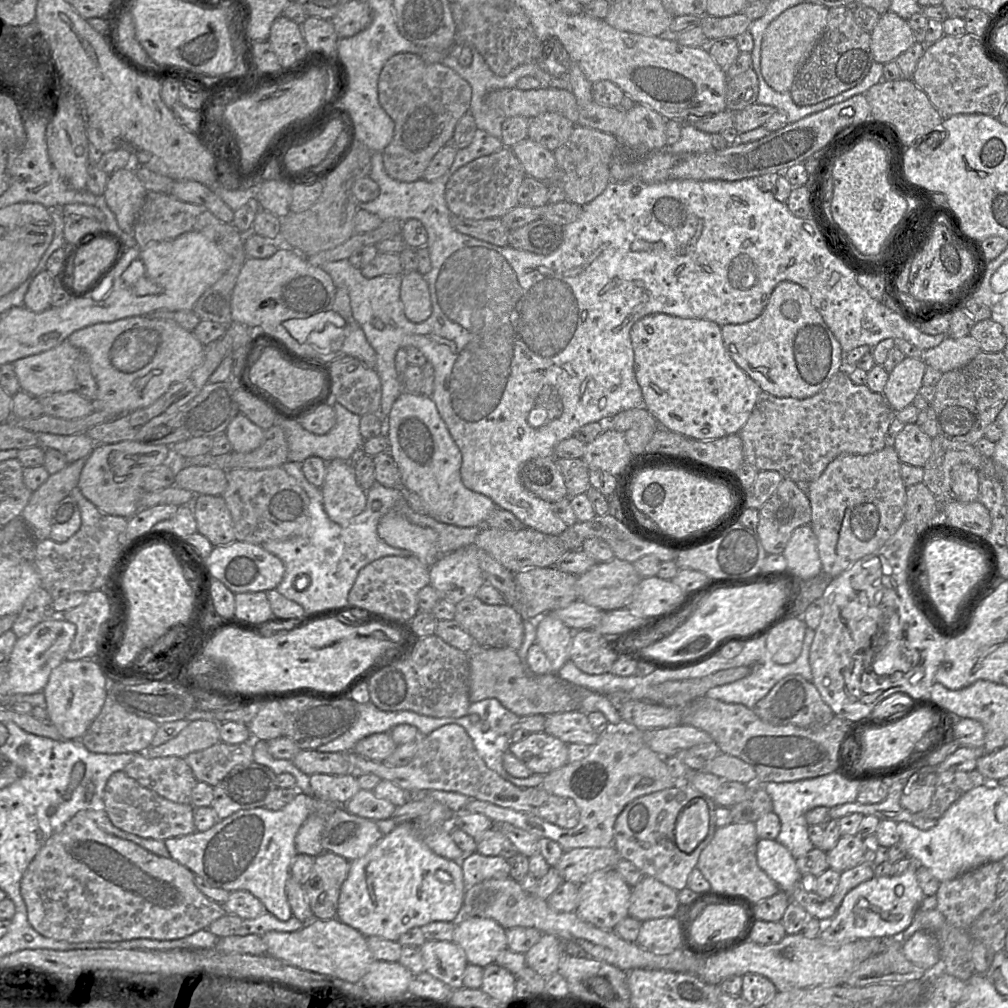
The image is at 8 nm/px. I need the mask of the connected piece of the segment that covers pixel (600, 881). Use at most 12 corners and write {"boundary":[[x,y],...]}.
{"boundary":[[615,868],[579,884],[575,913],[614,930],[631,889]]}

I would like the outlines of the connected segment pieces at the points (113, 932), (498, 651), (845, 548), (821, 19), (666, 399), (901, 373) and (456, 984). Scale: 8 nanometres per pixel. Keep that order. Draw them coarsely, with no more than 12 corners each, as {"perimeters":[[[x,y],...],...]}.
{"perimeters":[[[79,811],[22,876],[68,942],[175,940],[225,914],[193,873]],[[517,651],[469,654],[471,703],[519,717],[578,710],[596,693],[531,673]],[[896,450],[841,454],[808,484],[822,572],[905,521]],[[803,2],[766,28],[761,73],[788,92],[826,31],[829,8]],[[653,313],[630,339],[644,407],[695,439],[762,389],[719,324]],[[905,357],[889,373],[883,396],[896,412],[912,404],[927,364]],[[426,940],[425,972],[452,990],[468,962],[453,941]]]}

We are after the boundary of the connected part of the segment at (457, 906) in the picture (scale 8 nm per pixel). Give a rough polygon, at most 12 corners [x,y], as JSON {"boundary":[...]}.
{"boundary":[[430,796],[350,861],[336,918],[391,941],[462,916],[460,861],[424,842]]}

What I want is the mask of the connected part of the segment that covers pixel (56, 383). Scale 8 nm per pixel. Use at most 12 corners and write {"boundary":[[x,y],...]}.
{"boundary":[[65,341],[14,361],[34,397],[77,391],[80,353]]}

